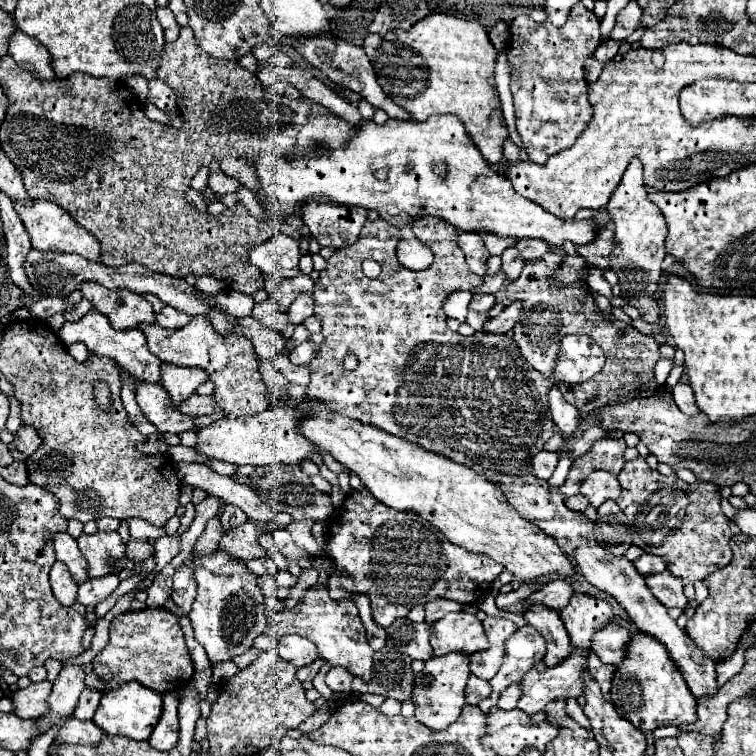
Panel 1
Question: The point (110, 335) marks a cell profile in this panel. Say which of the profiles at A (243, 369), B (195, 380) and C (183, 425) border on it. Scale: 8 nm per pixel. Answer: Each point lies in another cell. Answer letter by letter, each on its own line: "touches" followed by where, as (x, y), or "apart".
A: touches (148, 347)
B: touches (160, 372)
C: touches (148, 381)

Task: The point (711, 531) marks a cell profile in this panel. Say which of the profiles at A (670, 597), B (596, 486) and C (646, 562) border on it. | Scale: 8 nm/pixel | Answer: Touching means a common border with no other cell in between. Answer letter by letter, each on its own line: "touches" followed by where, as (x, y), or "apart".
A: touches (671, 572)
B: touches (620, 486)
C: touches (659, 557)

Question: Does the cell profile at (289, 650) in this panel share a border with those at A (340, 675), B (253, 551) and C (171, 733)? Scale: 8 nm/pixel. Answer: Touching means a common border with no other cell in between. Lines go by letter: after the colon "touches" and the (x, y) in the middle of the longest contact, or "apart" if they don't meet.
A: apart
B: apart
C: apart

